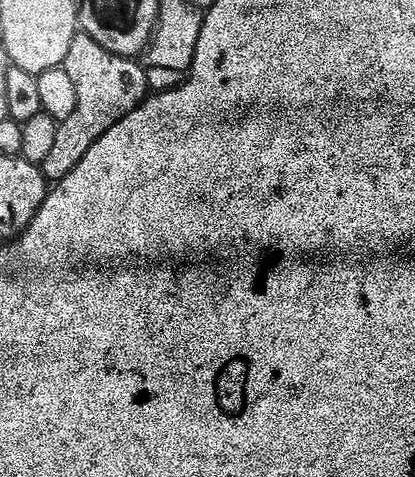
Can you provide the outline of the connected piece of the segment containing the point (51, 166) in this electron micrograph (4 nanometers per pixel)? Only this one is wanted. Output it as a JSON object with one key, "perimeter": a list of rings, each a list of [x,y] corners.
{"perimeter":[[[77,32],[62,67],[78,91],[78,107],[74,107],[74,115],[70,115],[70,119],[58,124],[58,139],[54,139],[54,148],[42,166],[48,182],[66,179],[66,175],[70,175],[70,171],[82,163],[86,151],[90,151],[90,147],[94,147],[94,143],[102,139],[106,131],[110,131],[110,127],[126,119],[126,115],[133,113],[146,100],[150,93],[148,77],[144,74],[145,66],[140,66],[140,63],[130,57],[112,54],[88,33]]]}

